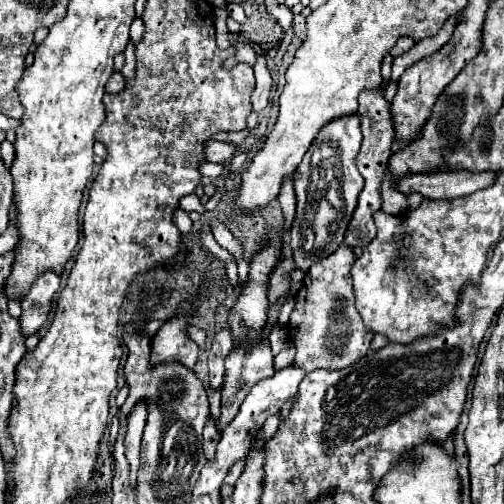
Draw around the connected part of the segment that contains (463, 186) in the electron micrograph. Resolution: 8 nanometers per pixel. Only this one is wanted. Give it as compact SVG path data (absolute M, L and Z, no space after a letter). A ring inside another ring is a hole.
M436 172L436 174L406 174L394 186L402 194L420 192L432 200L450 200L466 194L474 194L494 182L492 174L480 172Z

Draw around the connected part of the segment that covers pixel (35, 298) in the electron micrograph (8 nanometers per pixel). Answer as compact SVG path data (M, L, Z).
M44 274L44 278L34 282L34 286L30 288L30 294L22 300L20 328L24 338L40 332L40 328L44 326L50 314L52 298L58 288L60 288L60 278L54 274Z

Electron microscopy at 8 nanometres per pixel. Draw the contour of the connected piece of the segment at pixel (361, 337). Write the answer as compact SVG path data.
M340 246L328 258L316 262L304 276L304 284L296 294L296 306L288 322L288 338L296 348L294 366L312 372L316 368L342 370L364 358L374 334L370 334L354 306L354 292L350 282L350 266L354 252L350 246Z

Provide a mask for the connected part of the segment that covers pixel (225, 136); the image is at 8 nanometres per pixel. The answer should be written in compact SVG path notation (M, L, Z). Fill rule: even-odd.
M245 128L242 131L230 132L230 133L217 133L210 138L213 141L225 141L225 142L234 142L238 145L241 145L244 140L249 136L250 130Z

